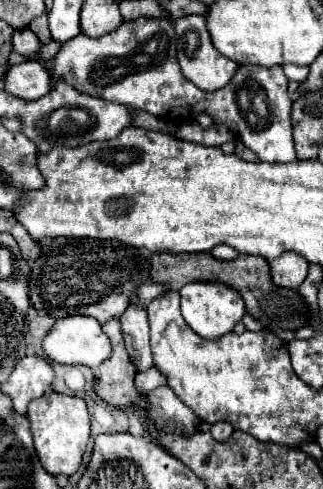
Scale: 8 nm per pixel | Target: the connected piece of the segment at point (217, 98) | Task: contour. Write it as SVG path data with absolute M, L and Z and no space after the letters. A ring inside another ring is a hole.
M141 16L137 20L125 20L119 30L109 36L89 38L85 34L77 34L59 48L55 58L51 58L47 72L53 82L65 80L81 94L137 106L137 110L167 120L187 122L199 112L207 112L217 124L229 126L261 162L295 160L291 136L291 98L281 66L239 66L237 74L229 82L231 86L217 92L203 92L181 74L175 46L175 26L171 20Z

